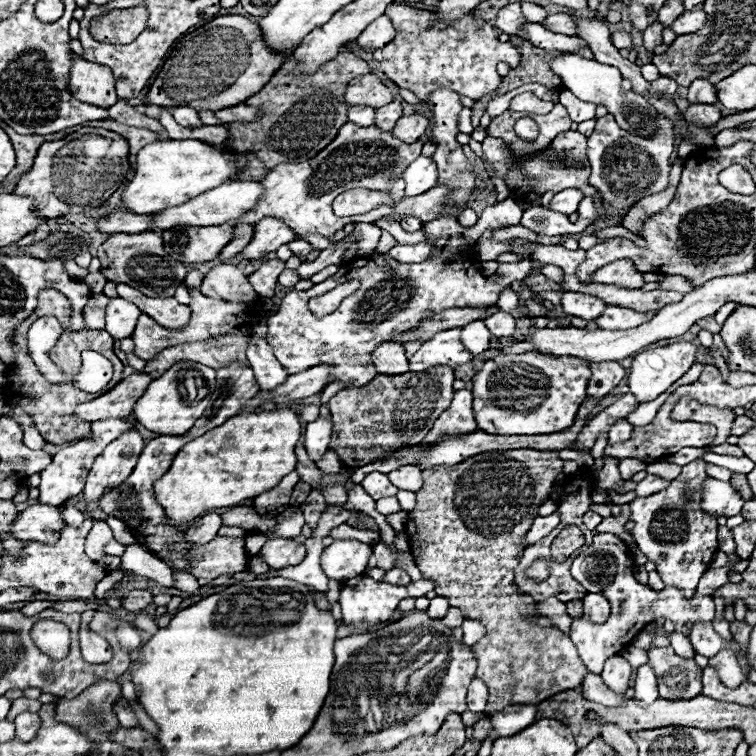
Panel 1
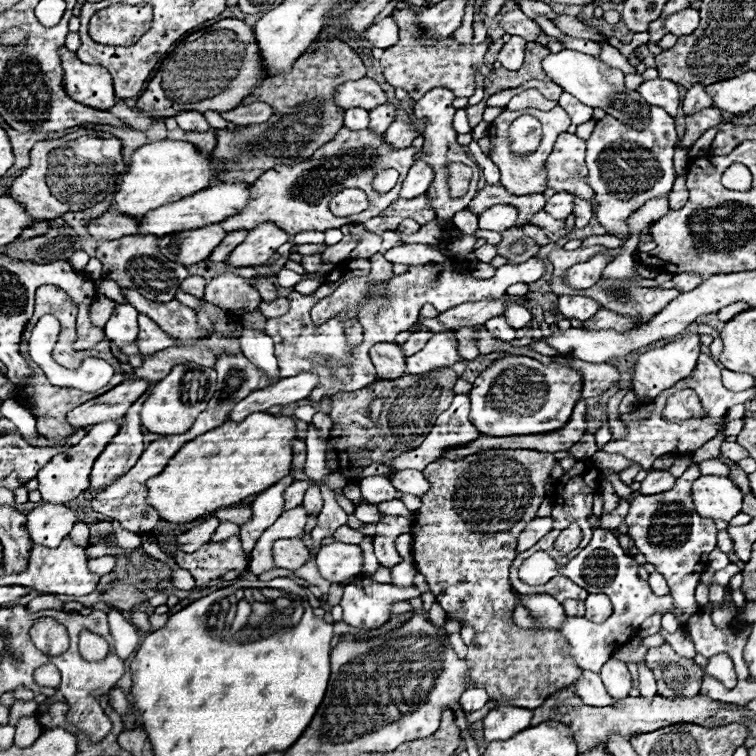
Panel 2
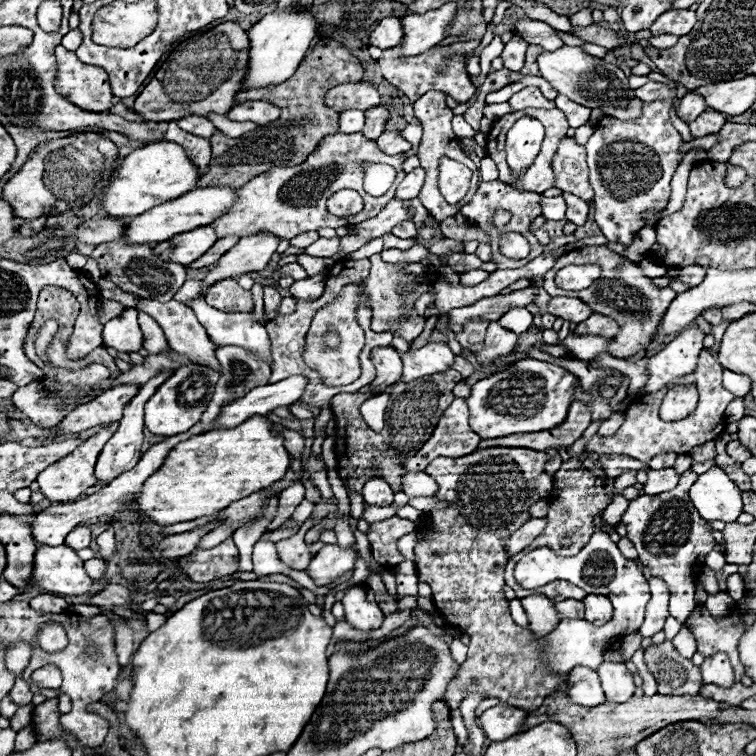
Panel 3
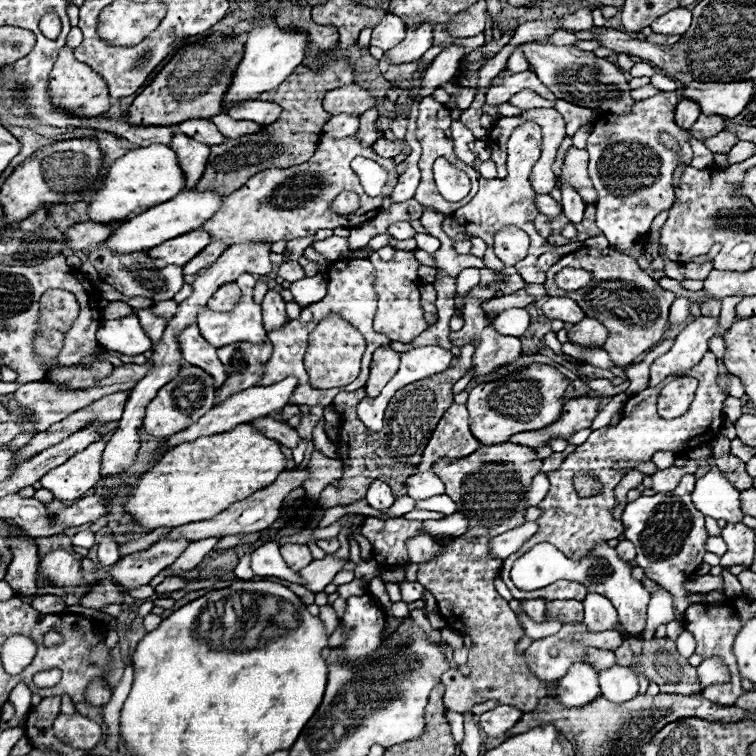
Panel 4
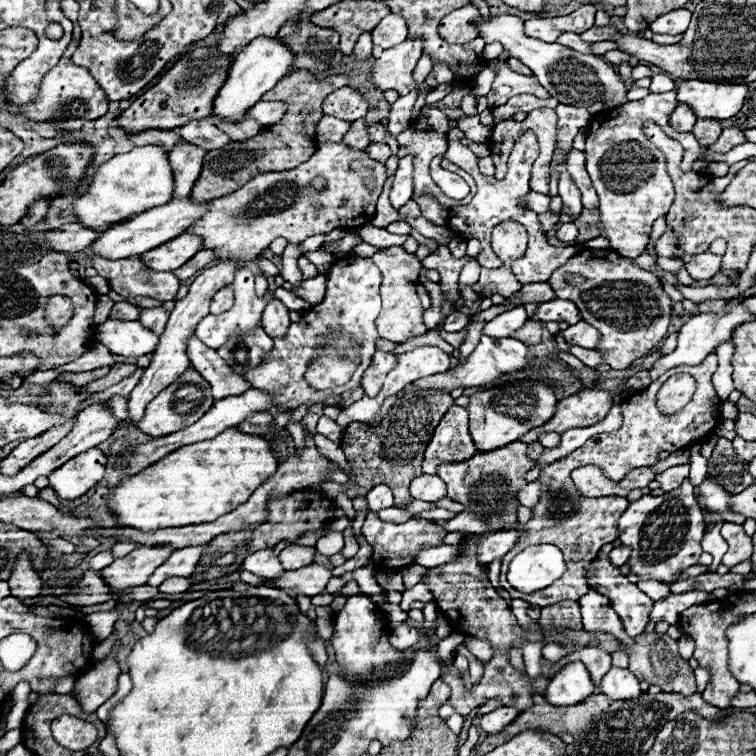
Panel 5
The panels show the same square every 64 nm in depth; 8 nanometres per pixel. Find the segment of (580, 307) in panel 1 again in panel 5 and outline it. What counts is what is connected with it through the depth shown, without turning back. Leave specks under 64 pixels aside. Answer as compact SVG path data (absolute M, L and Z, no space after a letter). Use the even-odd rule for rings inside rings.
M560 298L542 302L536 308L536 314L538 314L538 320L542 322L566 322L566 324L580 322L578 308L570 300L560 300Z

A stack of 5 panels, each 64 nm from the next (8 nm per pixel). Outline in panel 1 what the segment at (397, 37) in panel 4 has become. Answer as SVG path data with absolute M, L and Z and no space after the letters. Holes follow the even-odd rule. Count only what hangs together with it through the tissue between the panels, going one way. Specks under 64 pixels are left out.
M380 16L376 18L360 36L358 36L358 46L362 46L364 50L376 50L376 48L384 48L386 44L390 44L396 36L396 30L390 22L388 16Z

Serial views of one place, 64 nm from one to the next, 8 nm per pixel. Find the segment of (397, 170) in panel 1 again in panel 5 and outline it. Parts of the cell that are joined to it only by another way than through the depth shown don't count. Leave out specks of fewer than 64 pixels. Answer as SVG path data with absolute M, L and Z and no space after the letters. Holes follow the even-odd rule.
M342 142L318 146L314 156L298 168L288 172L264 172L236 192L210 200L208 212L184 232L200 236L202 250L212 250L218 260L254 260L278 236L284 236L292 244L300 244L310 236L326 234L334 228L356 230L372 220L376 200L386 182L386 166L380 162L370 162L378 186L368 190L364 176L352 170L352 162L356 160L362 164L368 160L364 150L350 150ZM316 176L324 176L328 180L328 186L322 194L308 188Z

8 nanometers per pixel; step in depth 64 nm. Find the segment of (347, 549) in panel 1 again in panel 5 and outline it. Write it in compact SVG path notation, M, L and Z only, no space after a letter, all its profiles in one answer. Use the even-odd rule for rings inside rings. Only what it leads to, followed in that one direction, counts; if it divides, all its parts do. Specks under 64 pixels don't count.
M312 564L312 566L292 570L292 572L284 572L282 576L272 578L270 586L284 590L292 598L296 598L300 594L312 598L312 596L320 594L326 588L330 576L332 576L332 570L328 570L324 566L318 566L318 564Z

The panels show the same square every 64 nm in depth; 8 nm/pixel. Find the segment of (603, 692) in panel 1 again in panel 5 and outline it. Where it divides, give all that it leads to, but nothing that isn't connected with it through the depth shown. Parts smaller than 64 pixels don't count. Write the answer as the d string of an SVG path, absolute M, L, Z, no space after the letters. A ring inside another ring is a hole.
M582 662L566 664L554 678L550 678L544 692L546 700L554 706L572 706L594 694L594 684Z

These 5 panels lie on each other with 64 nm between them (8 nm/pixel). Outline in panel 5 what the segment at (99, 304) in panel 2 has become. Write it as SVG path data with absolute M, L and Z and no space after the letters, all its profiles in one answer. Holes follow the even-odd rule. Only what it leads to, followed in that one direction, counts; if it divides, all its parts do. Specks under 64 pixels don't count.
M116 302L112 312L110 312L110 318L114 318L114 320L138 320L140 308L134 304L128 304L128 302Z

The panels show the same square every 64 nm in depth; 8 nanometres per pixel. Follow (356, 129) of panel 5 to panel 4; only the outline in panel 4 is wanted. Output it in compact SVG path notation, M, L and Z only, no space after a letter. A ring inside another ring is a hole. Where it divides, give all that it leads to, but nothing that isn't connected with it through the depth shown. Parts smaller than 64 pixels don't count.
M368 110L360 116L360 126L358 132L354 134L354 138L362 144L362 146L372 146L376 142L376 120L378 120L378 110Z

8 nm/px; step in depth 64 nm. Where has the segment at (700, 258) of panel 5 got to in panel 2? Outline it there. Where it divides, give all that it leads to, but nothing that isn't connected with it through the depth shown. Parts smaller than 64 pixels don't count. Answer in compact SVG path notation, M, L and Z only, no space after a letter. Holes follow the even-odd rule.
M684 272L684 274L676 274L672 278L672 282L678 284L678 290L692 290L692 286L698 286L702 282L702 278L700 278L700 274Z

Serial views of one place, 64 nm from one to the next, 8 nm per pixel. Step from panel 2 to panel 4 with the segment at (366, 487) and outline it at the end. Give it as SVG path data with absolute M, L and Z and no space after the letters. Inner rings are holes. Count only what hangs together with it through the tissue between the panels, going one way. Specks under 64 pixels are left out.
M380 480L370 484L366 500L376 510L386 510L386 508L390 508L394 504L394 496L390 492L390 486L386 482L380 482Z

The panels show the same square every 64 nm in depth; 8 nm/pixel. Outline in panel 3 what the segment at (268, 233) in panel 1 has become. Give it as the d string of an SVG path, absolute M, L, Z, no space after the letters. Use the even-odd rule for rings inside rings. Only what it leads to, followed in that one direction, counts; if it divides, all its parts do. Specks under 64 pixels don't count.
M262 232L256 236L248 236L248 238L240 238L234 248L230 248L220 260L218 264L206 274L206 278L202 280L202 290L196 298L204 300L208 286L214 286L216 282L224 280L224 278L238 278L240 274L248 274L248 272L262 272L272 254L276 252L280 238Z

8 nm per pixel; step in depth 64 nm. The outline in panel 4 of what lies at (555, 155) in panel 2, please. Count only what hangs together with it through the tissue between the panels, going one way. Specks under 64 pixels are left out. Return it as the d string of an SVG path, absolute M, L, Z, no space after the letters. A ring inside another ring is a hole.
M570 148L564 156L564 164L562 164L562 176L560 182L568 182L572 184L578 194L584 198L586 204L596 204L596 190L592 188L592 182L588 178L588 152L580 150L580 148Z

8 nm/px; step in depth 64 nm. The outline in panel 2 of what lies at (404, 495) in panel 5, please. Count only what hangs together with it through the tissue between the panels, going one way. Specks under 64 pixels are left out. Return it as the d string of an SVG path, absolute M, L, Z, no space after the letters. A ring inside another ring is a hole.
M448 368L418 376L404 374L398 380L376 380L372 386L366 386L364 390L356 390L352 394L334 394L330 412L334 426L330 430L330 442L338 452L342 474L350 482L358 482L362 468L370 464L390 464L396 456L418 448L420 442L424 442L424 438L430 434L436 418L450 406L456 380L458 374ZM374 398L386 398L384 410L376 424L366 416L366 408Z

